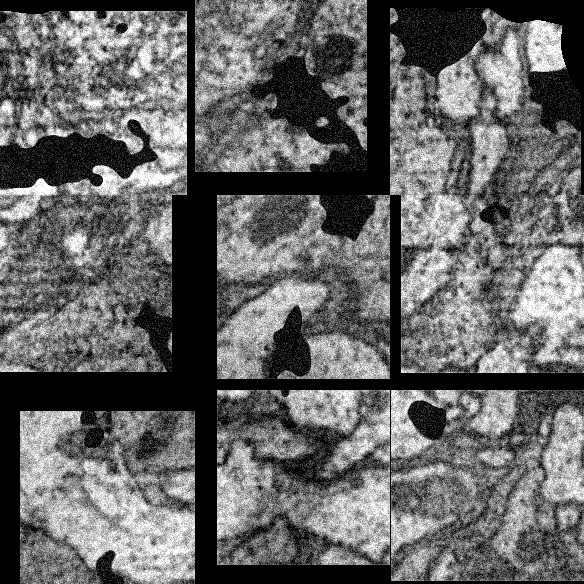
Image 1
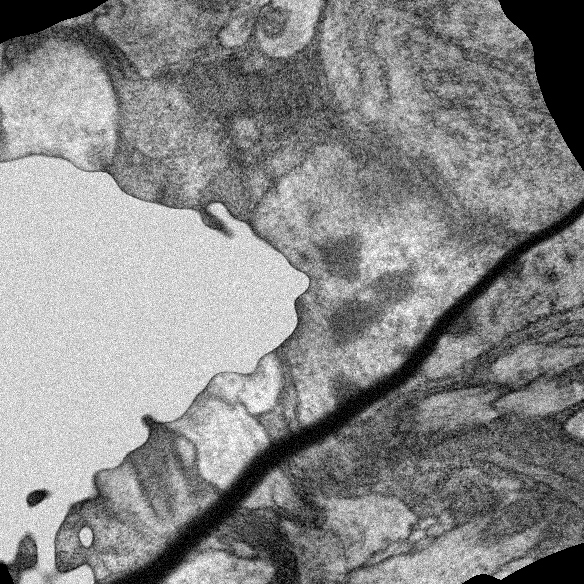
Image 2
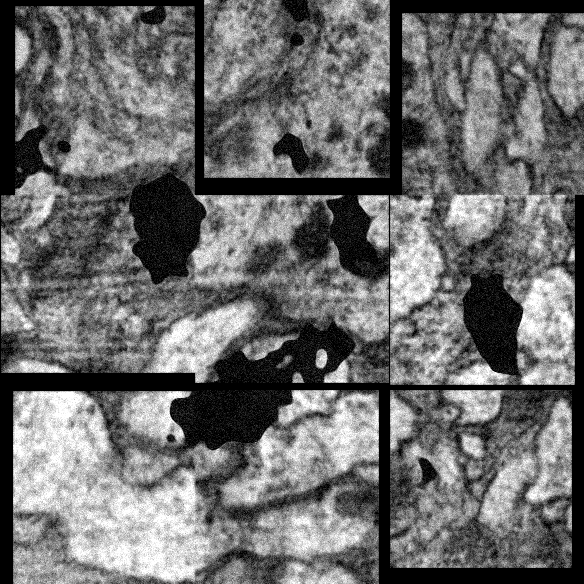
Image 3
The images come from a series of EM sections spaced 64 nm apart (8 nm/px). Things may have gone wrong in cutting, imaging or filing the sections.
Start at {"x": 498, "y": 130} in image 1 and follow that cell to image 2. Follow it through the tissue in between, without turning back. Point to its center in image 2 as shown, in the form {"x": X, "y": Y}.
{"x": 449, "y": 412}

